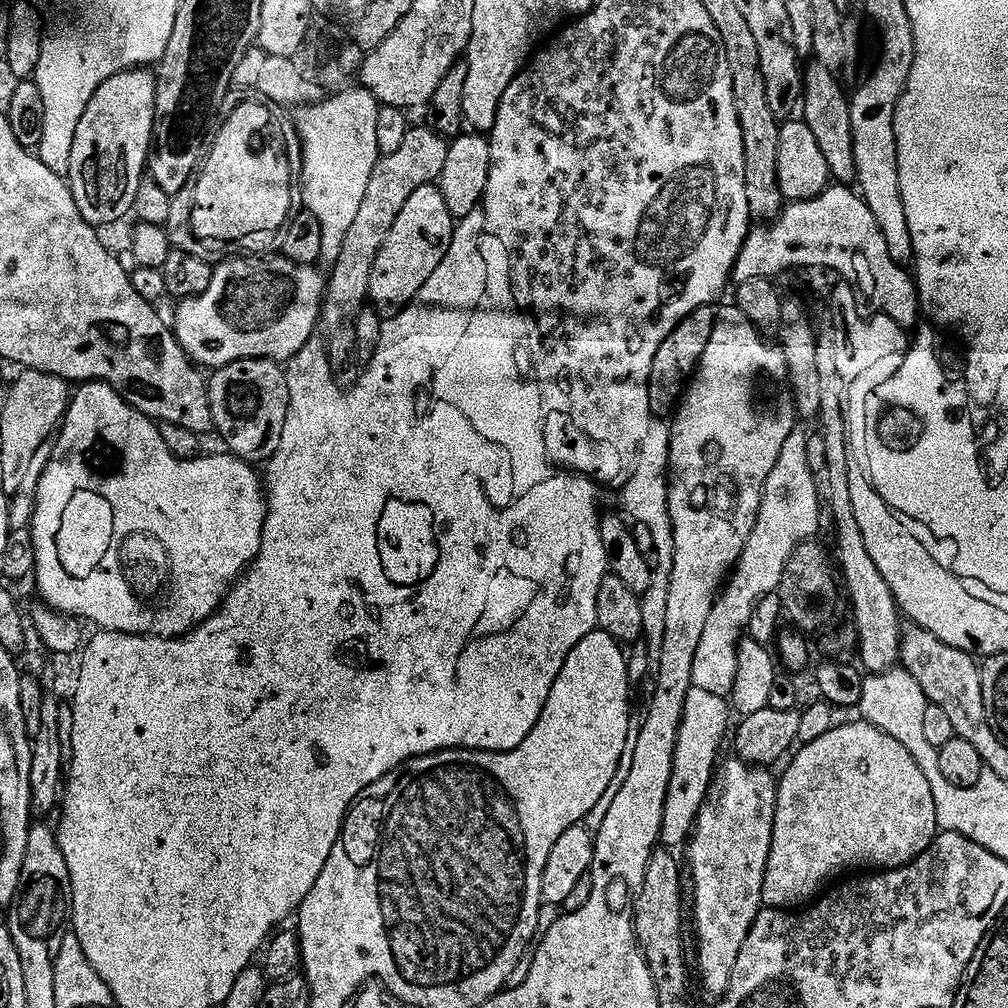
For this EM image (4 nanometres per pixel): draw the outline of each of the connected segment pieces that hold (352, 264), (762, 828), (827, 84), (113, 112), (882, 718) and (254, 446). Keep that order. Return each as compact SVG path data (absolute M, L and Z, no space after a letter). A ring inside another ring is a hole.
M409 127L406 142L402 142L398 154L383 157L376 166L376 173L366 190L366 198L362 200L362 210L358 210L358 218L354 218L354 226L350 226L350 234L344 239L340 256L334 262L333 268L336 269L332 276L330 272L330 281L326 286L322 316L334 326L355 321L369 303L376 259L384 249L386 238L394 230L398 216L416 190L422 190L422 186L427 184L436 184L442 170L446 170L449 141L435 127L427 127Z
M739 758L733 760L725 759L719 765L718 771L713 779L712 788L708 791L708 800L702 806L702 810L696 819L696 826L692 830L692 839L688 842L686 849L686 857L688 856L688 868L686 864L686 872L692 875L692 888L690 884L690 924L696 927L696 956L694 952L694 968L700 971L700 980L698 976L698 984L704 987L704 992L708 996L716 996L715 998L723 998L730 990L730 982L734 978L734 970L738 966L738 954L742 954L742 946L746 946L746 938L750 938L753 928L757 927L758 921L761 919L762 911L765 907L764 902L764 883L766 882L768 863L771 858L772 839L775 832L775 818L777 816L777 793L778 780L774 775L771 776L769 769L764 766L753 766Z
M812 62L812 65L807 65L806 71L804 72L804 99L802 101L802 119L805 124L810 126L810 130L814 134L814 138L818 138L818 144L822 146L822 154L826 157L826 162L832 170L832 177L835 181L838 181L841 185L848 186L857 179L856 175L856 143L854 142L854 126L852 125L852 106L850 103L849 93L844 93L844 88L839 84L837 73L830 71L825 64L819 62Z
M148 70L122 72L94 94L74 135L70 187L86 222L94 226L128 220L154 151L158 115L157 77Z
M893 670L883 674L872 674L865 679L864 693L858 712L864 716L867 723L882 730L890 738L894 738L922 766L935 766L940 757L939 748L930 746L926 738L925 719L929 706L928 695L922 690L922 686L912 673L907 670Z
M239 360L219 369L218 374L211 377L208 397L212 403L212 422L215 431L220 431L229 453L239 456L241 460L257 462L271 461L280 448L282 434L286 430L288 407L290 406L290 386L285 369L275 360Z

